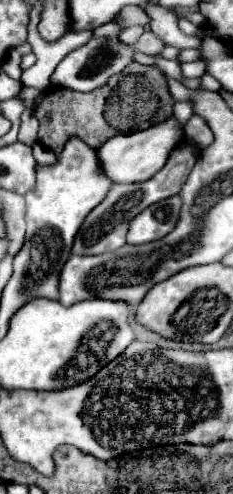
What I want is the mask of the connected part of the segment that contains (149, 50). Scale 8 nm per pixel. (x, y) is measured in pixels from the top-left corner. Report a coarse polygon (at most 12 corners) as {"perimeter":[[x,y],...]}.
{"perimeter":[[152,31],[132,45],[90,39],[60,61],[52,85],[94,91],[134,61],[158,55]]}

